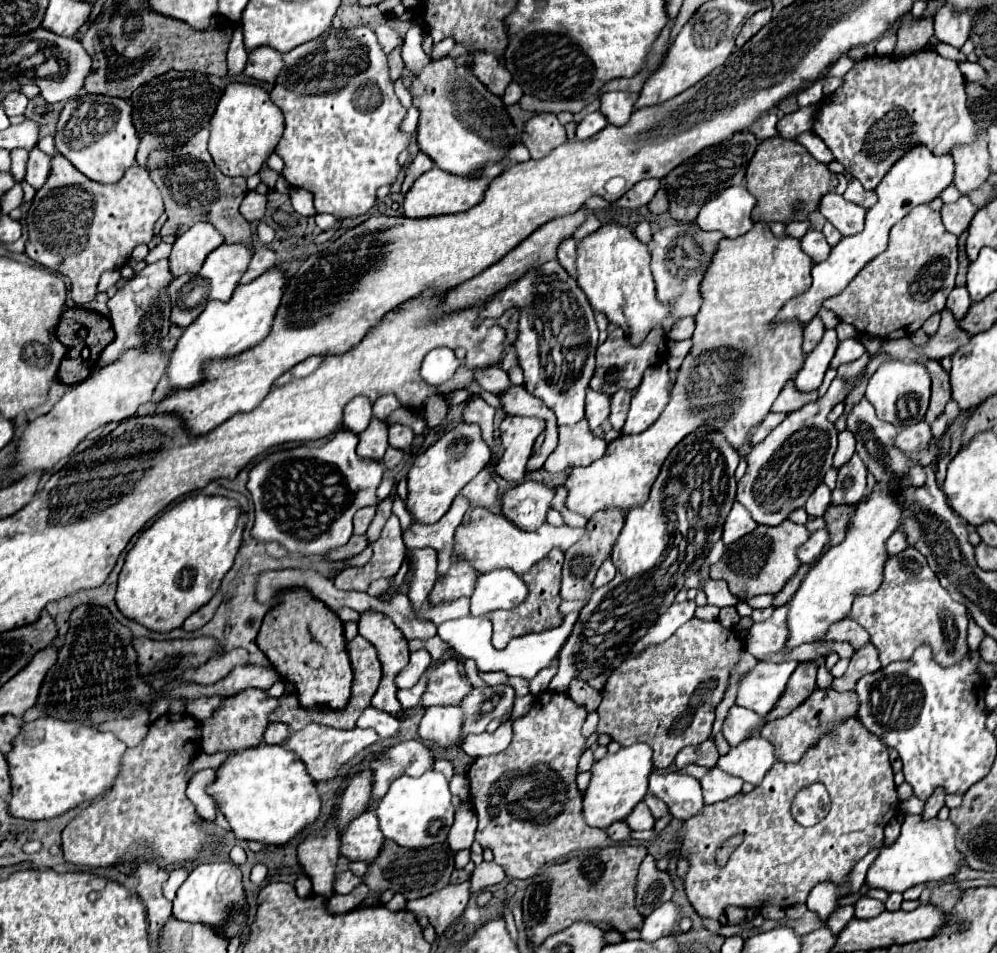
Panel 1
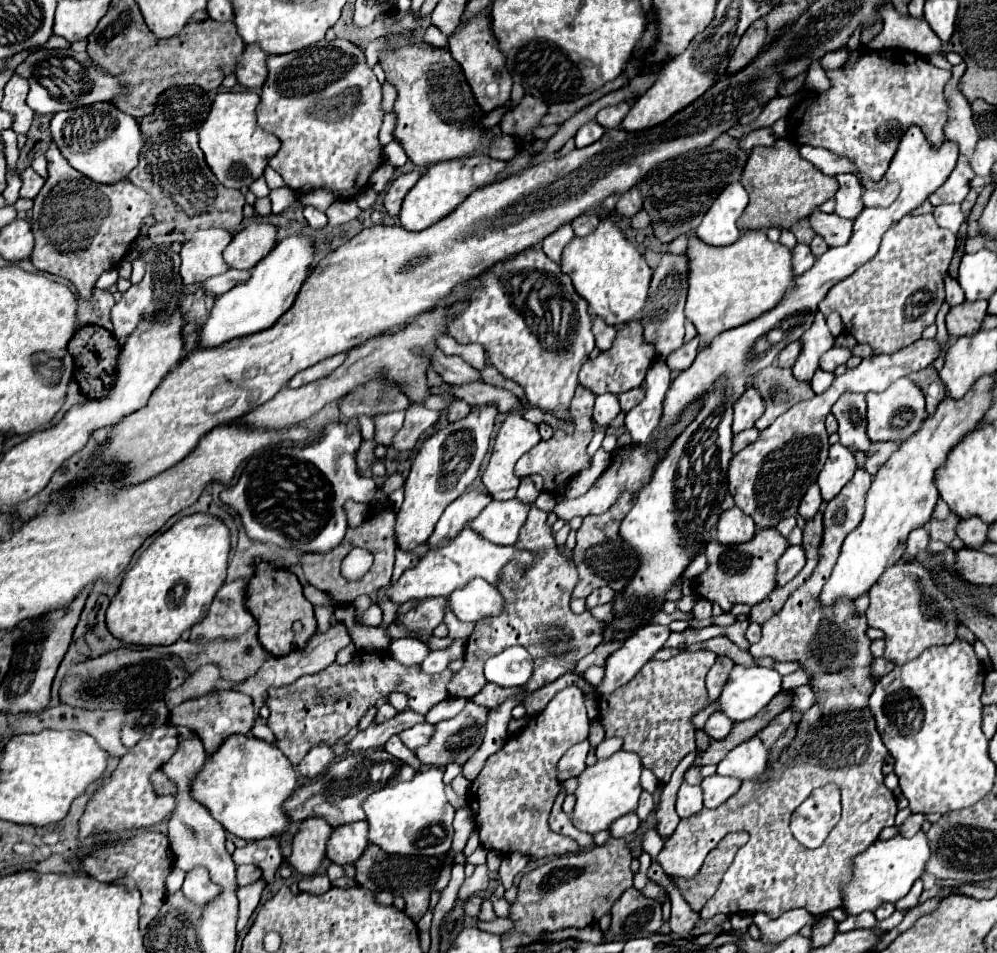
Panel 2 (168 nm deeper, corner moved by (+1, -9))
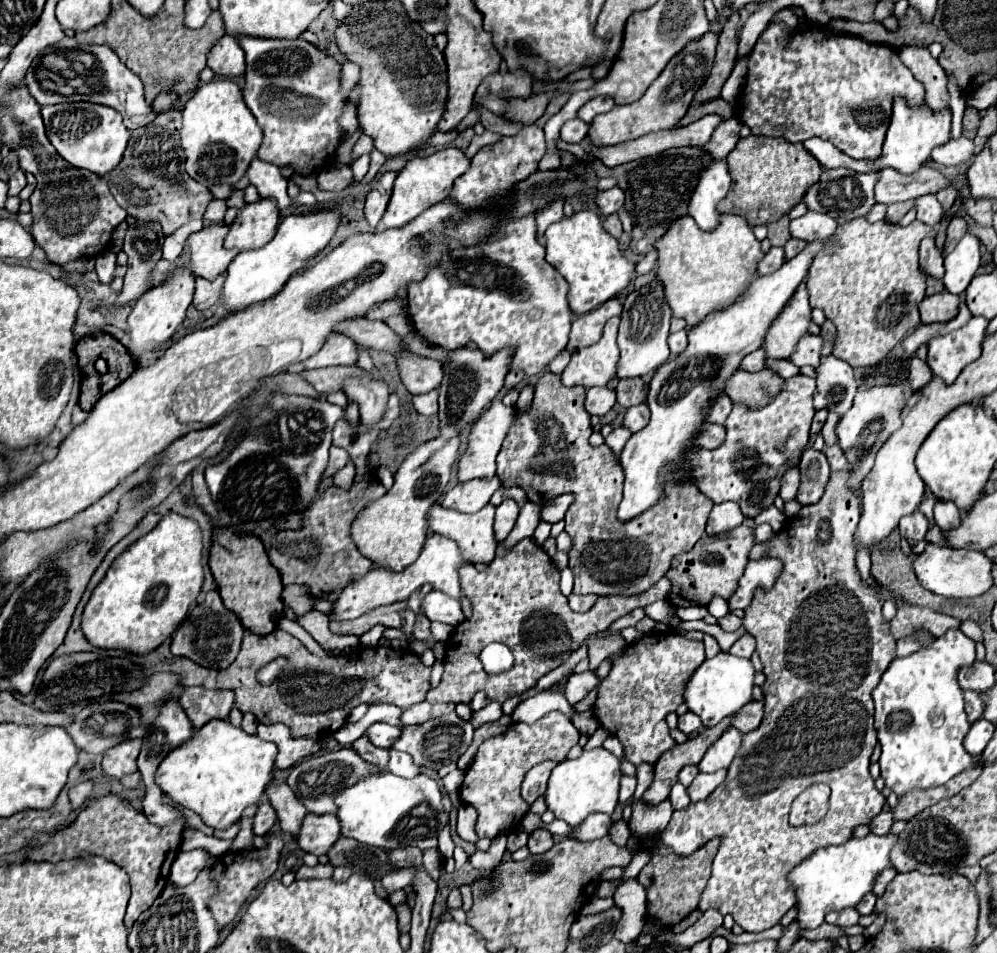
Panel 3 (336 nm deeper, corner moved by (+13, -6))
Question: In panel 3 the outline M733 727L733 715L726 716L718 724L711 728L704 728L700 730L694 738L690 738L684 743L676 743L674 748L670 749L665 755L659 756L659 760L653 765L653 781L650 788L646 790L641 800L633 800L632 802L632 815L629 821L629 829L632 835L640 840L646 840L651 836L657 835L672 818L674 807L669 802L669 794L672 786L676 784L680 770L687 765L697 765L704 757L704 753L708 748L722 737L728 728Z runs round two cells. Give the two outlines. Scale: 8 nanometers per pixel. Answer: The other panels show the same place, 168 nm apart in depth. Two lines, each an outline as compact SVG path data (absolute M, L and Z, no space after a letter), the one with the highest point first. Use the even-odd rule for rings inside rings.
M733 715L726 716L711 728L705 727L684 743L676 743L665 755L659 756L653 765L652 785L642 796L641 802L654 805L669 799L680 770L687 765L699 764L708 748L730 727L733 727Z
M669 799L659 804L646 804L641 800L633 800L632 815L629 821L629 829L632 835L640 840L646 840L657 835L672 818L674 807Z

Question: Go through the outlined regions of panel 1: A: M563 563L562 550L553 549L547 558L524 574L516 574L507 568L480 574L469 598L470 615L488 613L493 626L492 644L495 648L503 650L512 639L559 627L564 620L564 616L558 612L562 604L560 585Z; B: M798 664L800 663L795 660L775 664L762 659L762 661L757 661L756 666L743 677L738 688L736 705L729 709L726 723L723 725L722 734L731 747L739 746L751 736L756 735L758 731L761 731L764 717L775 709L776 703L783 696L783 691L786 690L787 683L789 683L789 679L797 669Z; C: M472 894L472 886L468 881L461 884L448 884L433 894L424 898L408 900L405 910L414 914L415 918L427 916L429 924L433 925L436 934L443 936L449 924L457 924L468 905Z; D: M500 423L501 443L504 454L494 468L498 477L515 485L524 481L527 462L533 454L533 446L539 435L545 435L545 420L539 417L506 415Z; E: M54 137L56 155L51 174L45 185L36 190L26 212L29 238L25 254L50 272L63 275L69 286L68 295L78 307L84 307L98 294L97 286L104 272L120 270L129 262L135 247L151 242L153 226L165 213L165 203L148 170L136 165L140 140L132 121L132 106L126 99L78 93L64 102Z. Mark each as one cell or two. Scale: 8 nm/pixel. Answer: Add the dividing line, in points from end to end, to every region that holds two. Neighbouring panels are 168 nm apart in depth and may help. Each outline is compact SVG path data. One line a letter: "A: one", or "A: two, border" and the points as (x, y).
A: two, border (522, 574), (529, 591), (524, 599), (510, 609), (493, 610), (488, 613)
B: two, border (736, 705), (747, 707), (763, 717)
C: one
D: one
E: two, border (56, 153), (61, 153), (82, 173), (98, 183), (112, 183), (135, 165)

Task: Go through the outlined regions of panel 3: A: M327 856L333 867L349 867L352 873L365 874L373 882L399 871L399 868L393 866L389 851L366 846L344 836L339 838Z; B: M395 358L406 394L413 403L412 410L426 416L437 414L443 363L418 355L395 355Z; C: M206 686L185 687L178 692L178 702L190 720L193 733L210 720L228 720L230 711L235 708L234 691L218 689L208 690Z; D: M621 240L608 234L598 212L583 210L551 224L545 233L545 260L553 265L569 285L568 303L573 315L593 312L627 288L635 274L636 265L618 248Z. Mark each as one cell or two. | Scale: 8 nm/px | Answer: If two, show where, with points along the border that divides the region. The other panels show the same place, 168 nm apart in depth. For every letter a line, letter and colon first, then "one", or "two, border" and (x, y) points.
A: one
B: two, border (438, 391), (430, 390), (425, 394), (413, 394), (410, 396)
C: one
D: one

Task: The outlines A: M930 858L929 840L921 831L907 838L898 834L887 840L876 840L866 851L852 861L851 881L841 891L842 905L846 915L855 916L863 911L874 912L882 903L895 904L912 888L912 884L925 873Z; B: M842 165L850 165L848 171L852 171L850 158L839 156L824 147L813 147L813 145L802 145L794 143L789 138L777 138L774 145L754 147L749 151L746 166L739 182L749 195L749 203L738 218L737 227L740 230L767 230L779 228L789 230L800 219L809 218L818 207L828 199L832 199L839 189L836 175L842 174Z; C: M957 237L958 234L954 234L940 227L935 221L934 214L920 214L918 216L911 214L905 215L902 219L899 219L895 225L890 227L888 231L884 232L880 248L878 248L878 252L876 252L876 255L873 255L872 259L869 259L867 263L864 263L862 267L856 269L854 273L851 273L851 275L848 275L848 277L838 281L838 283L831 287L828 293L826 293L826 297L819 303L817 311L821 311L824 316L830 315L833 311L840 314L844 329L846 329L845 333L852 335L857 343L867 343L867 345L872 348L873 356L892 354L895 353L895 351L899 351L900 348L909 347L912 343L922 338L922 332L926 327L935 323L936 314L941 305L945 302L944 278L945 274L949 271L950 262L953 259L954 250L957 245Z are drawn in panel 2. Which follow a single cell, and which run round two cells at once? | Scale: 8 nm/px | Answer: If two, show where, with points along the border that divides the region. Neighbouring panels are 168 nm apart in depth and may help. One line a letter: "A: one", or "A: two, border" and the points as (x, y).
A: one
B: two, border (799, 146), (798, 152), (804, 158), (812, 162), (824, 173), (834, 176)
C: one

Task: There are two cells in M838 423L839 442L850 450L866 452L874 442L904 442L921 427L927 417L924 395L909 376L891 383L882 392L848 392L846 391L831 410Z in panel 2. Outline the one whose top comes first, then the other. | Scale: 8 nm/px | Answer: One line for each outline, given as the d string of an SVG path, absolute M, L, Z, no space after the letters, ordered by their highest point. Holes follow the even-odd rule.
M909 376L902 377L891 383L882 392L869 392L865 394L867 403L866 435L874 442L904 442L921 427L922 421L927 417L924 395Z
M846 391L834 403L831 415L838 423L837 432L842 446L863 452L873 446L866 435L866 413L865 393Z

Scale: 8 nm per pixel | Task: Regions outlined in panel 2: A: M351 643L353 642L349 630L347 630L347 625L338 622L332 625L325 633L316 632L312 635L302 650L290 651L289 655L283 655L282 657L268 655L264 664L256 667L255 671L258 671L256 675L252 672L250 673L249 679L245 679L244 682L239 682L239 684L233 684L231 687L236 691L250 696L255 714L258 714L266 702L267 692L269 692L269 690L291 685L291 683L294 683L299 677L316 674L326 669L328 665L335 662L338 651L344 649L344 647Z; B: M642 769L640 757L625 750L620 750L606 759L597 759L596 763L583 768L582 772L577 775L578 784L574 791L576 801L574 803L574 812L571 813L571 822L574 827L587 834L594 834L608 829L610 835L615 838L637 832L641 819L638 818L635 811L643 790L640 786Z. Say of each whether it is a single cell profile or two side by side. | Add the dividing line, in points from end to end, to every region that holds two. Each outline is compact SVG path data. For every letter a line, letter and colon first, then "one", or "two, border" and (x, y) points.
A: one
B: two, border (634, 812), (631, 811), (623, 814), (607, 828)

